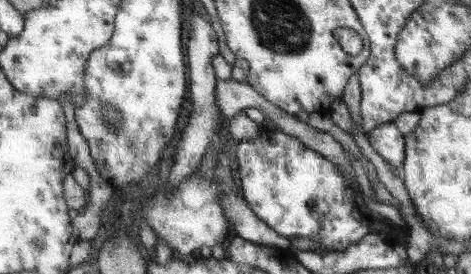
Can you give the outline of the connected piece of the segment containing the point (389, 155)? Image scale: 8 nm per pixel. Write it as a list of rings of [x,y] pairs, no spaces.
[[[394,122],[380,124],[368,131],[368,136],[372,147],[386,161],[400,169],[405,160],[405,138],[397,125]]]

